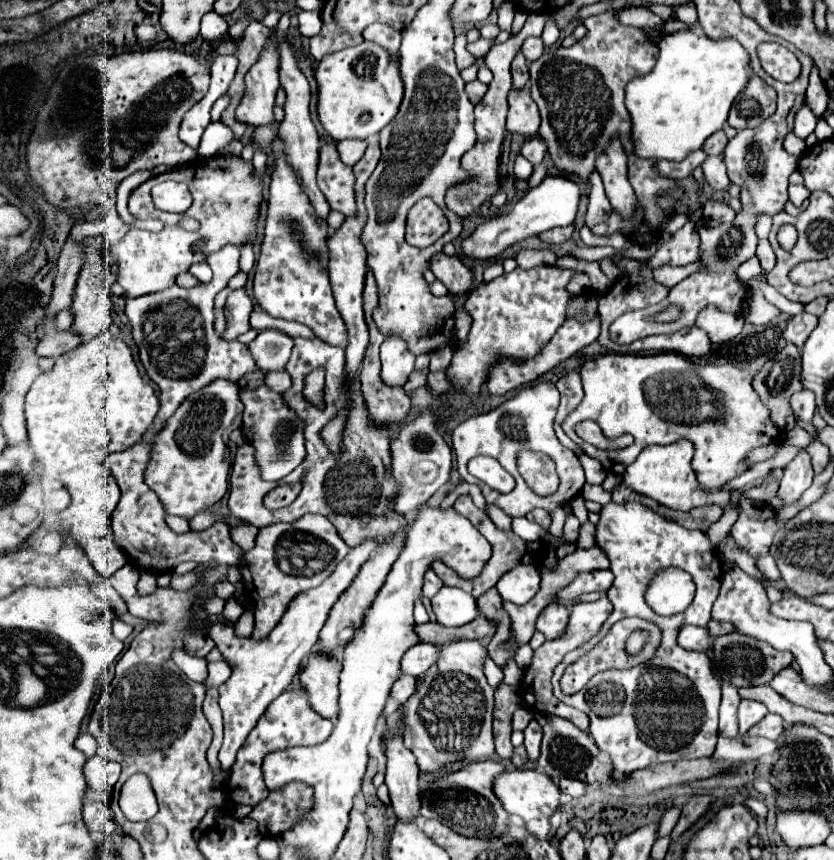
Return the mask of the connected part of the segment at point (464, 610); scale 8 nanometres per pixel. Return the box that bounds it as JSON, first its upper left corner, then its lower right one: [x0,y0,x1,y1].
[432,586,480,628]

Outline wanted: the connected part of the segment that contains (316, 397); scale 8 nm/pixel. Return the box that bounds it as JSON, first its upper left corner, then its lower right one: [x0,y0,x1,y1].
[304,368,324,406]

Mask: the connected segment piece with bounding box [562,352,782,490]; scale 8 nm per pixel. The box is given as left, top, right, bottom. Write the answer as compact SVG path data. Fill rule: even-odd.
M660 352L660 354L646 354L646 356L602 354L594 360L584 362L584 366L580 368L580 376L582 376L582 386L584 386L586 396L580 402L580 406L566 418L562 428L578 446L584 448L586 454L596 458L604 466L604 470L612 472L612 474L622 474L624 468L632 460L636 460L636 456L642 452L642 448L646 448L650 444L672 444L680 438L688 438L694 444L692 470L696 472L698 482L702 488L714 490L748 470L748 466L744 464L744 458L754 448L776 442L782 436L782 430L770 420L770 410L762 404L762 400L754 392L754 388L750 384L752 376L746 370L740 370L732 364L702 366L702 364L694 362L692 358L676 354L676 352ZM582 420L594 420L602 428L603 434L611 440L622 434L632 434L634 444L628 448L622 448L622 450L616 450L616 452L602 452L576 436L574 426Z

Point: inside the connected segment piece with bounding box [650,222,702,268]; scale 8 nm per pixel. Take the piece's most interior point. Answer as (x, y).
(684, 247)

